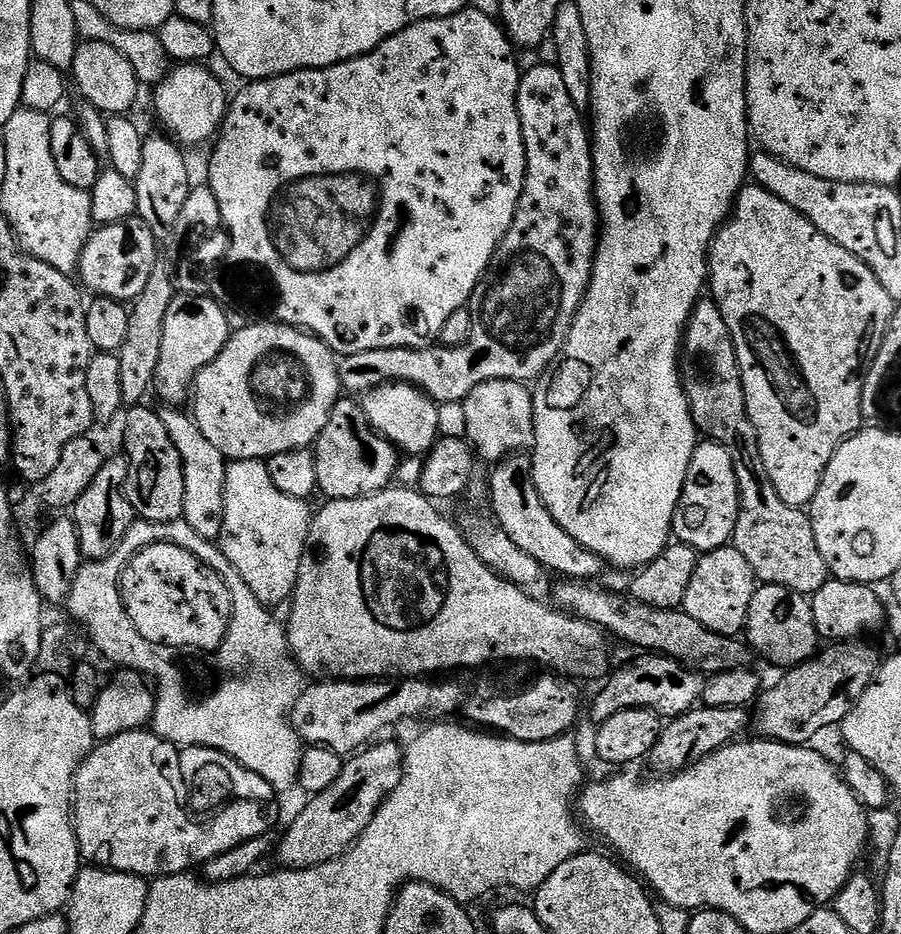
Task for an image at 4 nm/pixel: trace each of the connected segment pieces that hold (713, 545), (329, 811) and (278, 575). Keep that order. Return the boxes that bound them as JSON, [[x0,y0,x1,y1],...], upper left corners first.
[[672,439,740,554],[274,743,404,869],[218,460,314,610]]

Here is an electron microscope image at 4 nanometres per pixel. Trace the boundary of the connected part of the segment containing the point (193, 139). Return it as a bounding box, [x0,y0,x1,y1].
[155,64,230,145]

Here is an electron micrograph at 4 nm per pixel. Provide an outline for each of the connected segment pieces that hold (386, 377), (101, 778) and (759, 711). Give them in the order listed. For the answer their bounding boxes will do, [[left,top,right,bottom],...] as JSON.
[[339,63,598,405],[74,730,276,878],[754,642,878,746]]

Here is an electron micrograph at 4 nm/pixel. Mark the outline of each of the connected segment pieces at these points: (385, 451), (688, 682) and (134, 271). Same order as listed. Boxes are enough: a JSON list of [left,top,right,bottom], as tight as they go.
[[314,399,402,500],[592,652,705,725],[78,219,158,302]]

